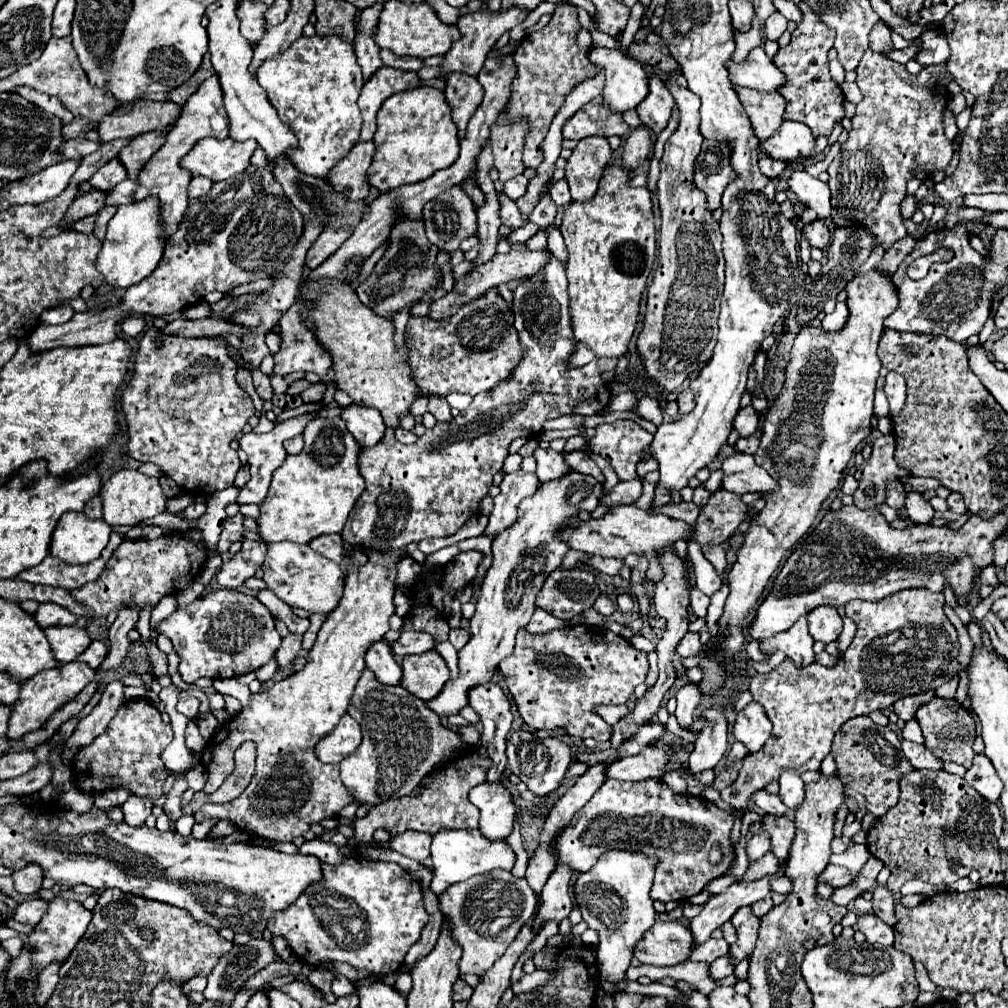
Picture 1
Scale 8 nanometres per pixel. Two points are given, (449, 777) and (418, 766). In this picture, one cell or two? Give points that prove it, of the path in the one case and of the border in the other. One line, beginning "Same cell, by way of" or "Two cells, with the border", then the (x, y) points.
Two cells, with the border (370, 807), (389, 804), (391, 801), (398, 801), (404, 796), (409, 796), (419, 786), (425, 775), (435, 771), (437, 768), (448, 765)

